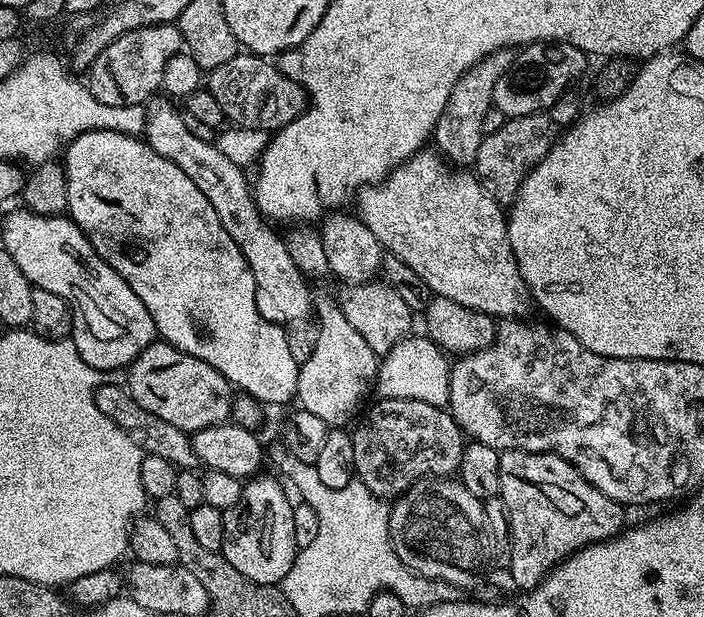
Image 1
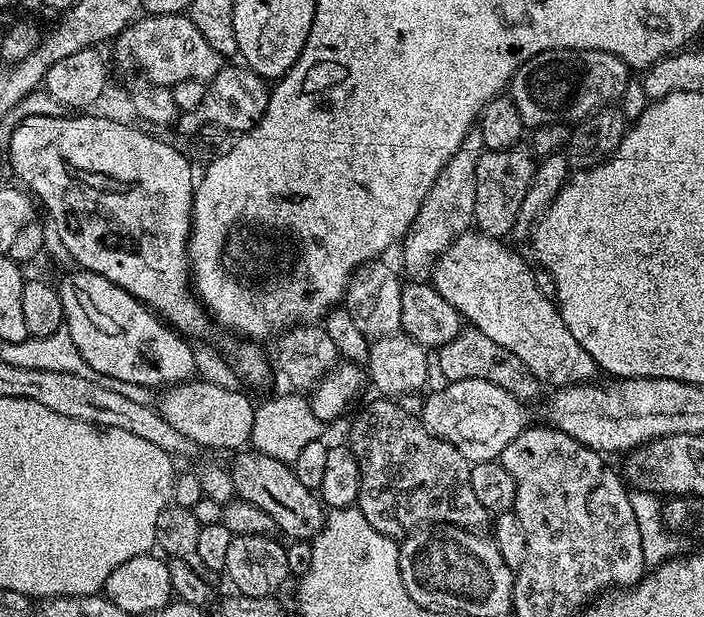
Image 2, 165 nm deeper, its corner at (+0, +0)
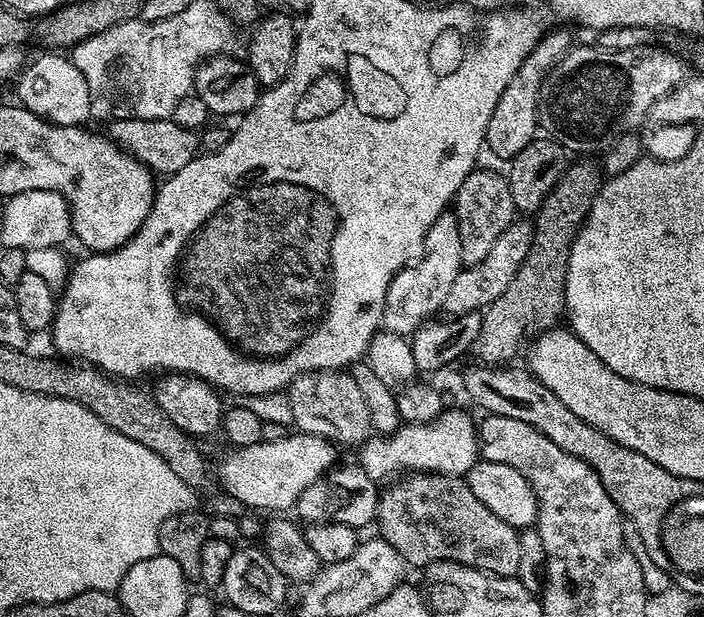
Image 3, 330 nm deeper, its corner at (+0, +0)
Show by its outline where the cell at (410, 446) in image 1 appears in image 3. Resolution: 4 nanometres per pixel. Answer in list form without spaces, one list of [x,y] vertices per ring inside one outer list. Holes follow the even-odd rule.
[[[414,472],[388,486],[381,491],[374,524],[380,527],[379,539],[394,546],[405,565],[413,564],[417,570],[423,570],[434,562],[453,560],[495,576],[515,576],[520,533],[478,502],[467,479],[437,472]]]

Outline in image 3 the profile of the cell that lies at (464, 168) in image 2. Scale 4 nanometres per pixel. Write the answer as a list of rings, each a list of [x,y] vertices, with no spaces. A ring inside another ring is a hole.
[[[445,210],[436,219],[434,226],[430,226],[418,259],[404,267],[390,282],[384,299],[383,327],[399,336],[411,337],[425,320],[435,317],[441,311],[450,286],[464,267],[462,237],[458,234],[456,214],[455,211]]]

